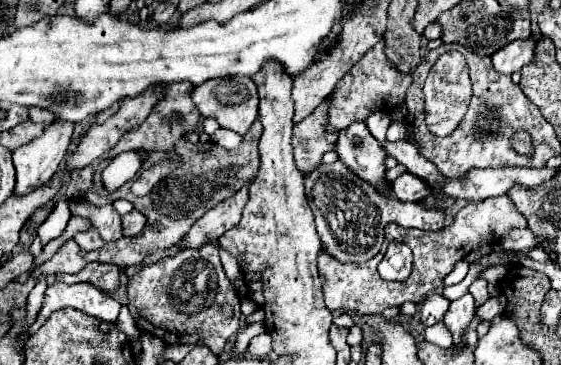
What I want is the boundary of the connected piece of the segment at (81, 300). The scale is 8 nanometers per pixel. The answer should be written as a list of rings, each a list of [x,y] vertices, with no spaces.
[[[53,281],[45,291],[43,309],[39,311],[39,317],[23,331],[23,335],[27,335],[27,337],[35,335],[39,331],[39,327],[43,325],[43,321],[47,321],[47,317],[51,313],[65,309],[65,307],[73,307],[73,309],[79,309],[87,315],[93,315],[97,319],[113,323],[113,321],[117,321],[121,303],[117,303],[113,297],[99,291],[91,283],[63,285],[61,281]]]

